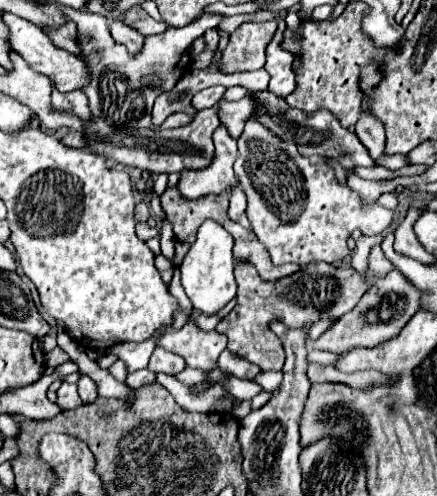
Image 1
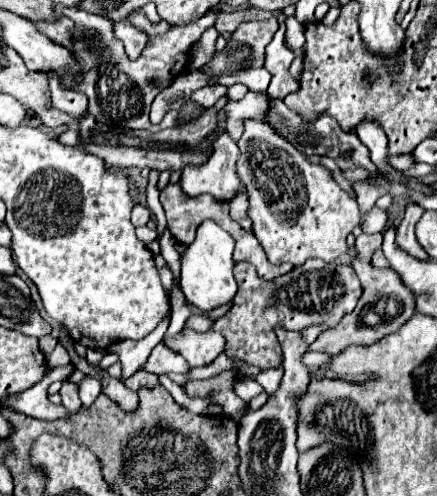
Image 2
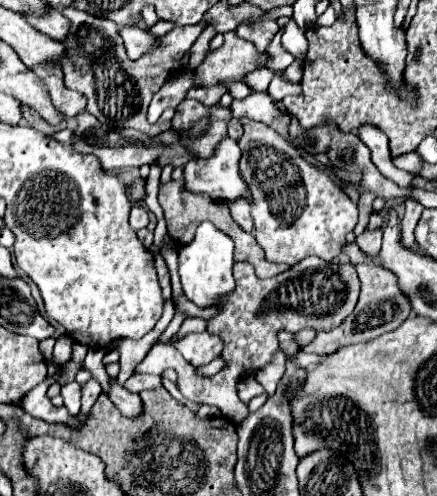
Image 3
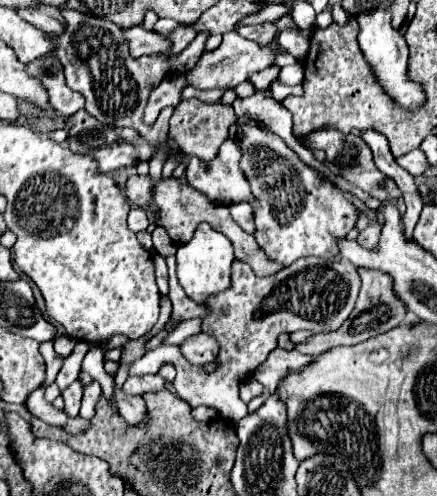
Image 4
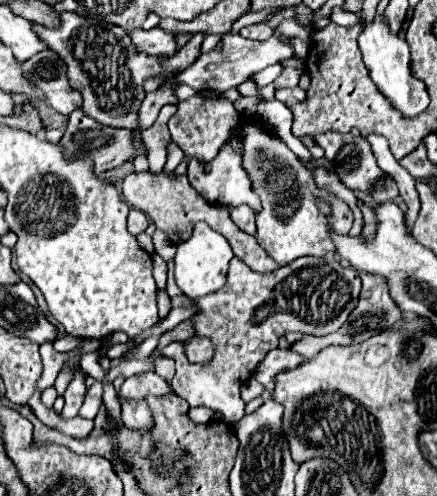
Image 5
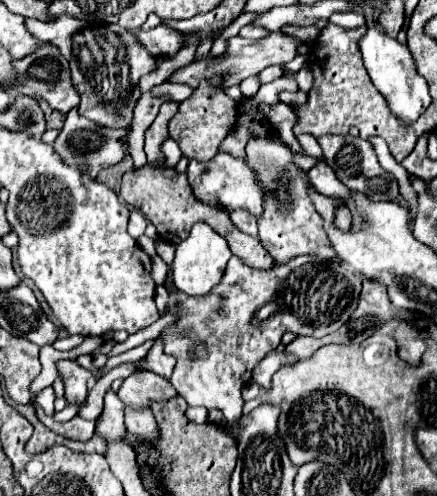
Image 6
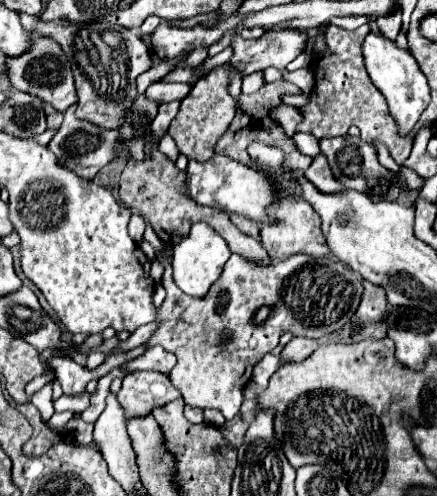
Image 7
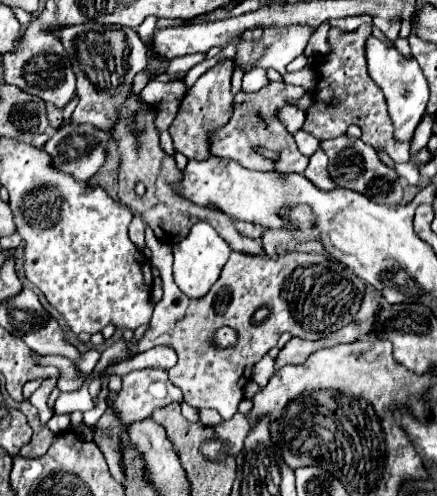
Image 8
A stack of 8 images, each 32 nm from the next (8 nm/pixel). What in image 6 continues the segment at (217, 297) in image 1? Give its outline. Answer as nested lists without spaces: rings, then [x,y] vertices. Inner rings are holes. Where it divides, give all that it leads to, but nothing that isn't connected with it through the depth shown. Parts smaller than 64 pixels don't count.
[[[206,222],[194,224],[190,236],[176,246],[174,258],[174,284],[188,296],[204,296],[222,282],[228,260],[232,258],[228,242],[214,232]]]

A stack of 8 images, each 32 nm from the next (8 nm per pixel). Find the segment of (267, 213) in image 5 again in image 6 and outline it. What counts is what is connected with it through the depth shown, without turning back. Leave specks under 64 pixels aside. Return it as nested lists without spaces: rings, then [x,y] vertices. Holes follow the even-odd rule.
[[[250,134],[248,138],[246,166],[254,172],[264,192],[264,212],[258,216],[258,238],[278,264],[302,254],[314,254],[314,248],[330,248],[324,220],[308,196],[308,186],[312,186],[312,182],[308,174],[296,166],[292,156],[294,154],[282,142],[272,142],[258,134]],[[340,204],[340,208],[336,208],[334,224],[336,224],[336,228],[342,230],[342,232],[346,232],[346,230],[352,226],[352,214],[350,214],[350,210],[348,210],[344,204]]]

